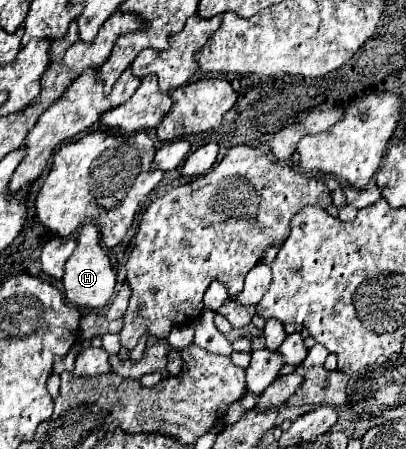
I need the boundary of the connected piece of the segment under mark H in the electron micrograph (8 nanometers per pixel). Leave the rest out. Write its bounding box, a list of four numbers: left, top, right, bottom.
[62,222,116,308]

